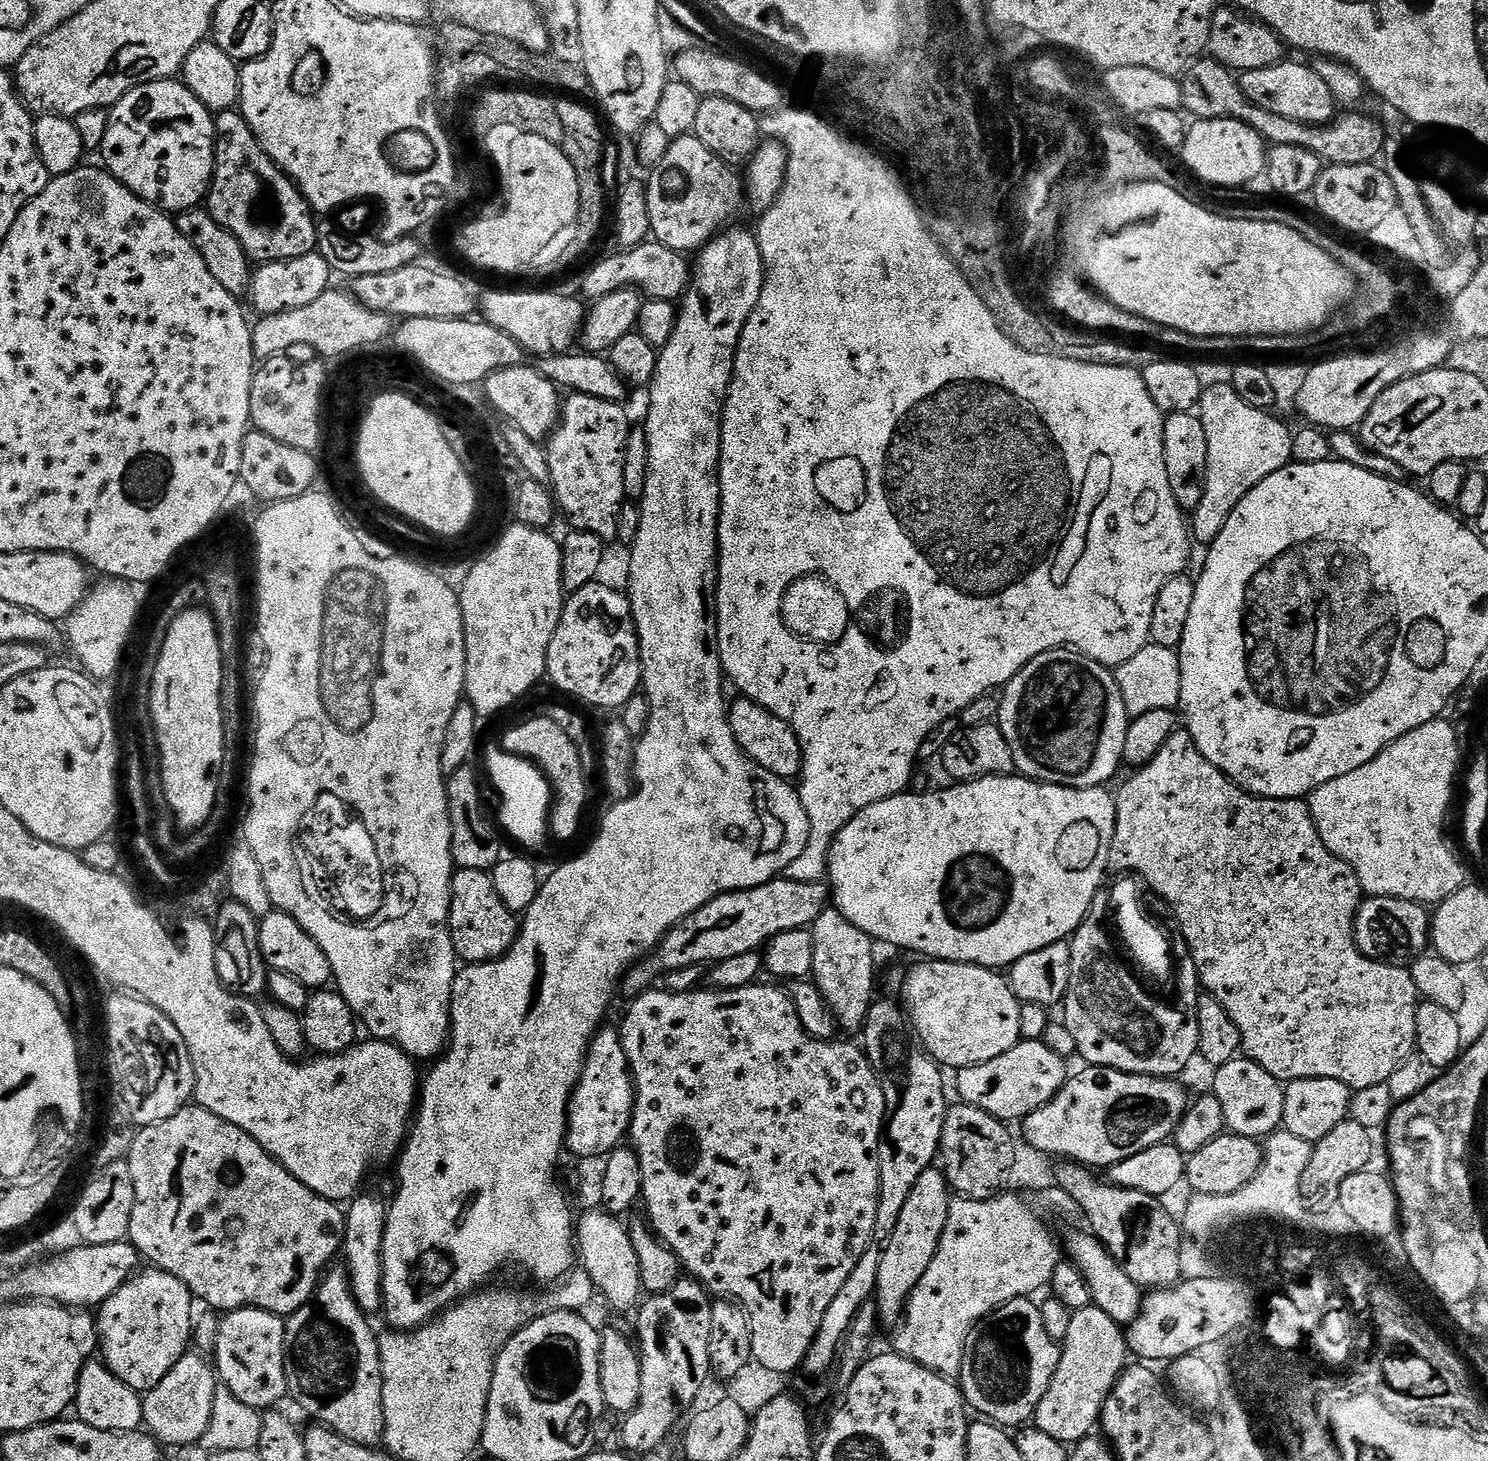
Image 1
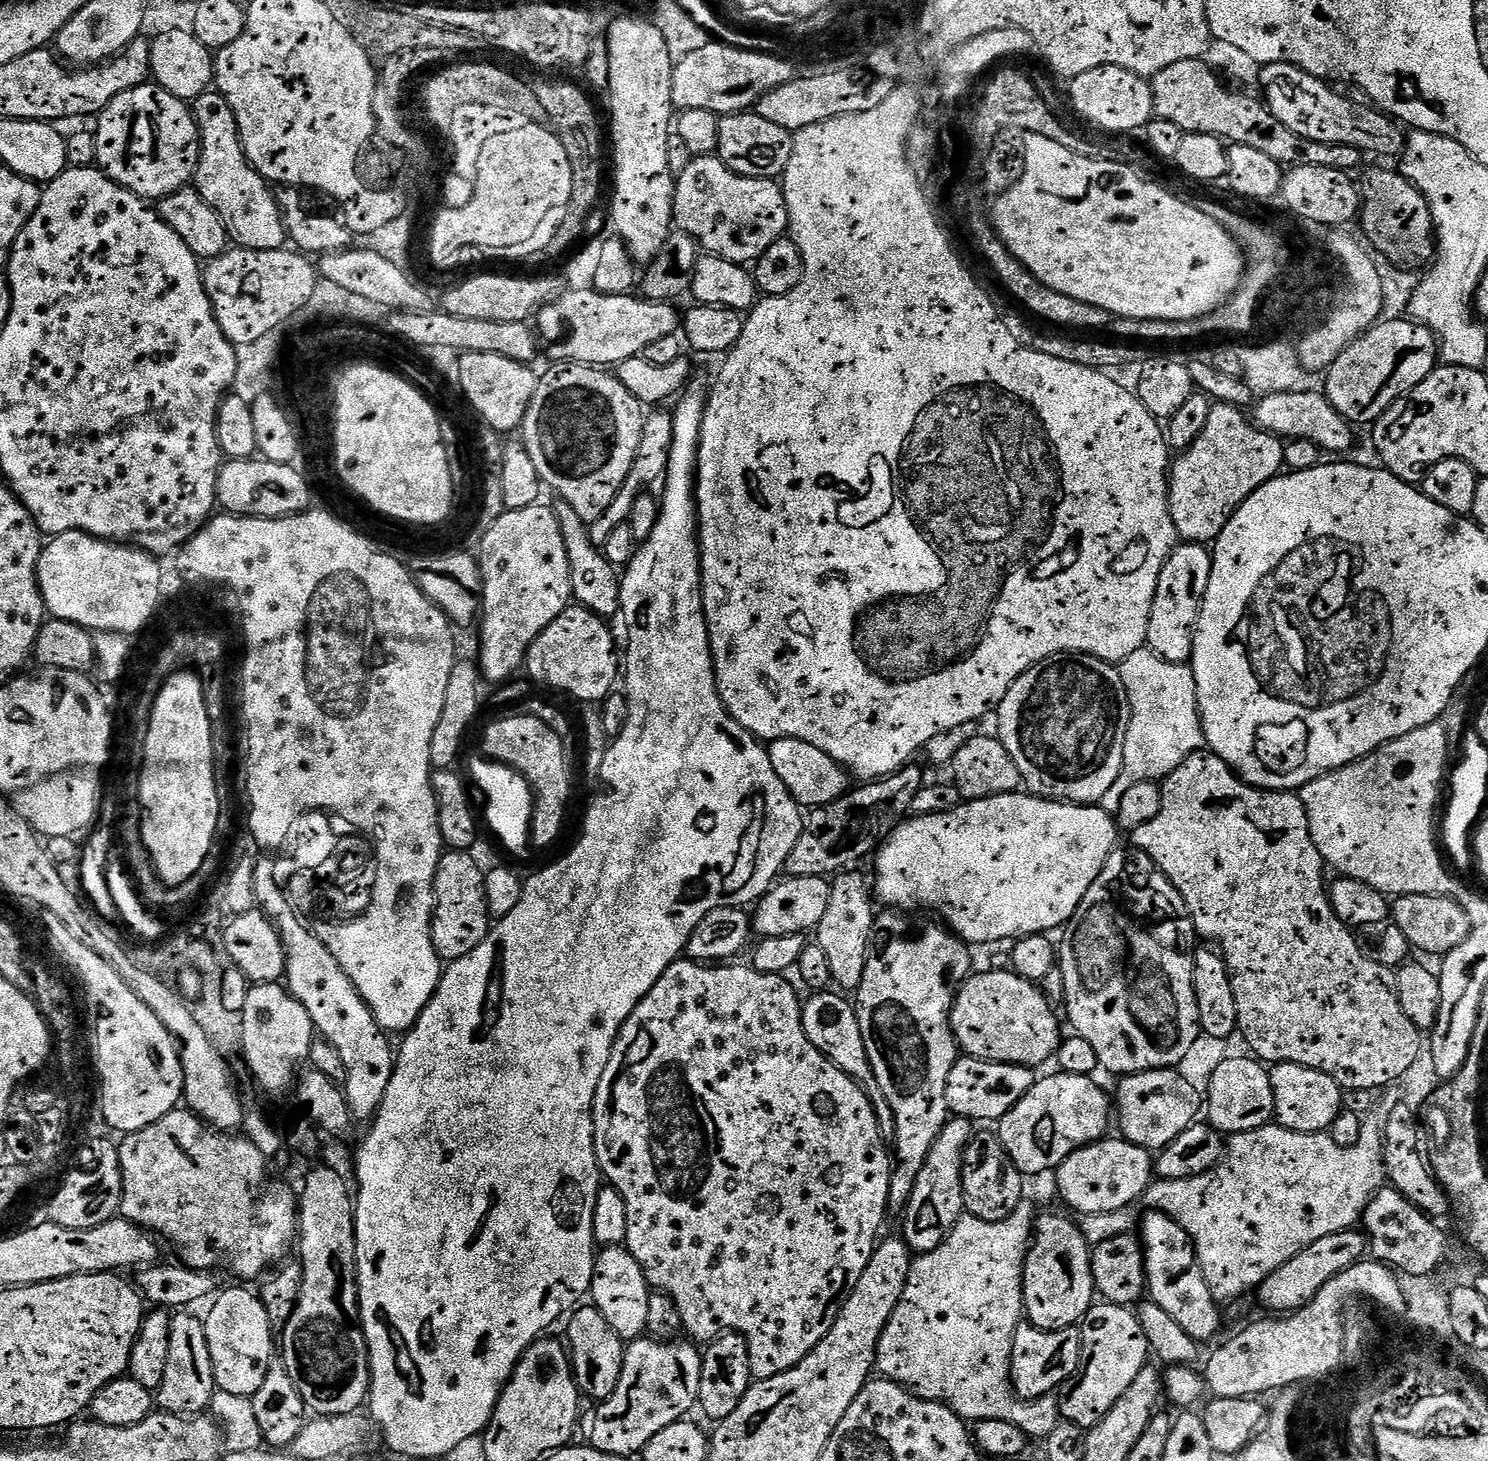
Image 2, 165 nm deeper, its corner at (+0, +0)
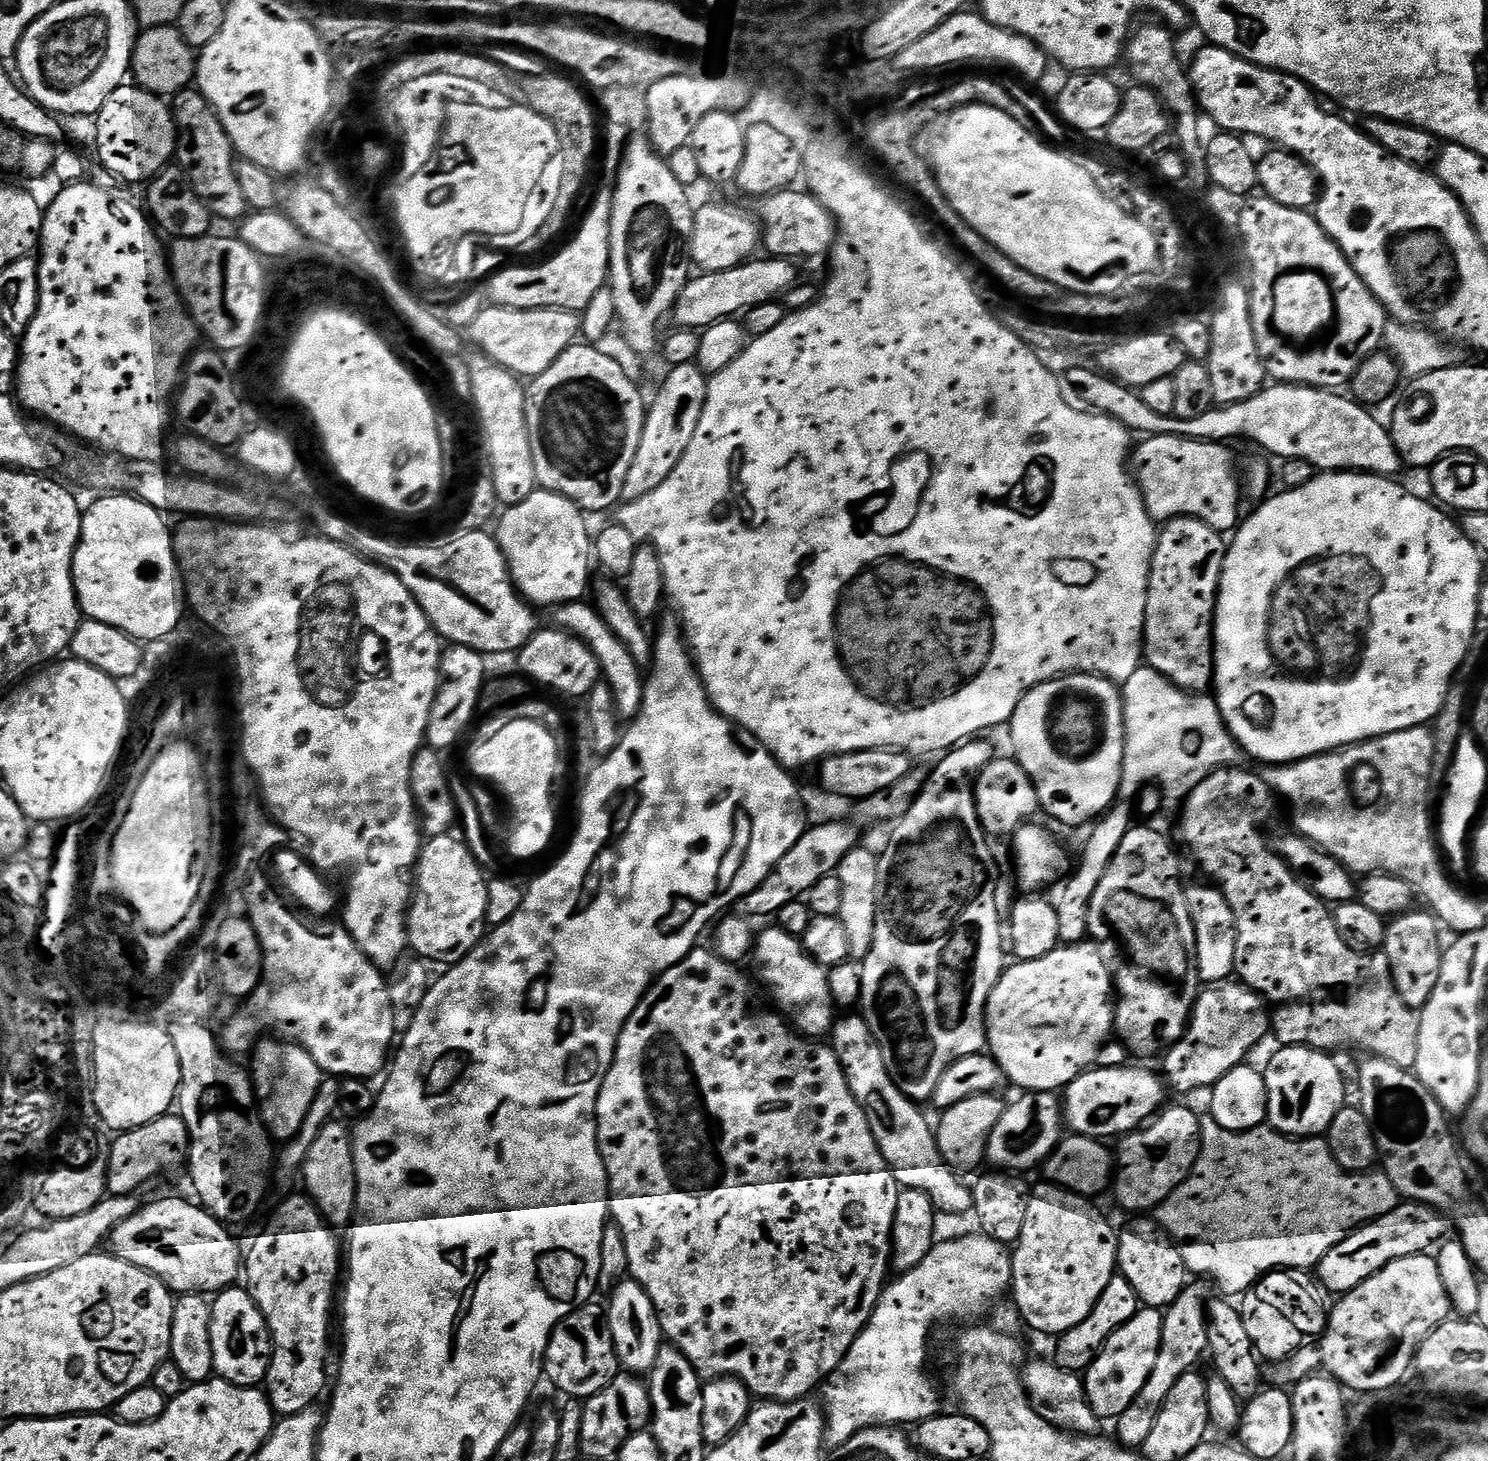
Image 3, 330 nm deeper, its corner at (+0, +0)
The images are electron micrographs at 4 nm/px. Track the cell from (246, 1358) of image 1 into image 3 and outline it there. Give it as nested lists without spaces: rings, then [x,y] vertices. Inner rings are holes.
[[[240,1286],[226,1288],[211,1301],[211,1305],[210,1342],[214,1354],[212,1367],[215,1375],[221,1380],[229,1380],[232,1384],[237,1384],[243,1388],[255,1388],[263,1385],[272,1361],[272,1335],[268,1333],[268,1323],[262,1310],[254,1302],[252,1293]]]

